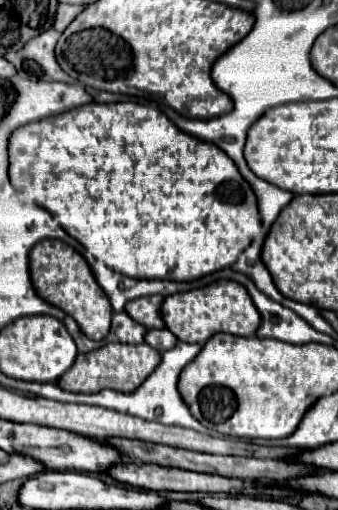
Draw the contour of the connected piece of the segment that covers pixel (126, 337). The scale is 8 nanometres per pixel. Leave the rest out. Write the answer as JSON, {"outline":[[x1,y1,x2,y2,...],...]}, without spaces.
{"outline":[[115,313,113,315,113,325,111,331,107,335,107,339,103,339,105,343,109,341,117,341,117,343,141,343,145,337,145,327,139,325,137,321,133,321,127,313]]}

